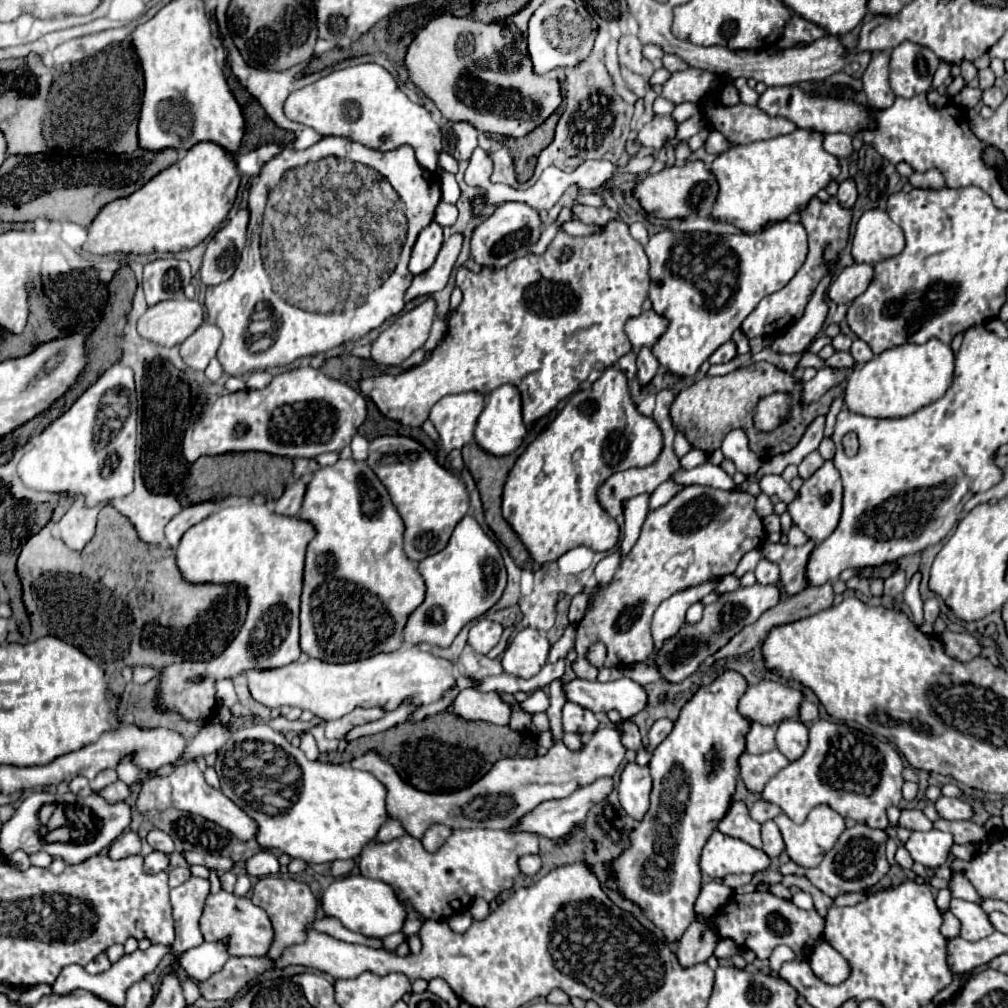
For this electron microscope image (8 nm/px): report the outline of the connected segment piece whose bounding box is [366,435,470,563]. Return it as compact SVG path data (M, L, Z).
M404 435L376 437L370 443L370 455L366 459L366 465L378 475L382 485L388 489L390 499L406 525L406 555L418 563L442 551L456 523L466 515L470 505L464 483L454 473L440 467L432 453L420 441Z

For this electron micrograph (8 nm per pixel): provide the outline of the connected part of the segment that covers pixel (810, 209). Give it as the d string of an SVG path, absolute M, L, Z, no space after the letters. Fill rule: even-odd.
M812 197L808 201L808 205L800 211L800 223L804 225L804 229L808 233L808 245L810 245L806 263L798 269L798 273L792 277L792 281L784 289L780 289L772 295L766 295L756 305L756 309L744 319L742 333L748 339L750 337L770 337L770 323L790 323L790 319L798 321L804 315L806 303L810 301L816 285L822 281L822 277L826 277L836 267L840 253L848 245L852 209L842 207L836 197L830 197L828 201L820 201L818 197Z

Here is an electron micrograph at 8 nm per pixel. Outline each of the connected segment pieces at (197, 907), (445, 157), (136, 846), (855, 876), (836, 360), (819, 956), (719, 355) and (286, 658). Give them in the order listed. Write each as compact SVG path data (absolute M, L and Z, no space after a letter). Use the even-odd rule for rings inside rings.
M190 877L180 887L170 891L170 901L174 907L174 921L176 921L176 951L186 951L200 945L202 933L198 929L198 919L204 907L204 899L210 893L210 881L202 877Z
M440 153L438 157L438 171L448 171L448 173L456 173L458 171L458 163L450 153Z
M128 831L128 833L122 833L108 849L108 857L118 861L118 859L124 859L128 855L136 855L140 853L140 839L134 831Z
M858 823L850 829L846 829L838 837L836 845L832 847L832 851L826 853L824 861L818 867L806 869L794 861L788 861L780 867L780 873L782 875L806 875L814 887L818 887L822 893L826 893L832 899L846 895L846 893L852 893L852 891L864 891L868 887L874 887L890 869L890 863L886 861L884 841L886 841L886 831L872 829L864 823Z
M836 351L828 361L828 367L852 367L854 365L854 357L850 355L850 351Z
M828 943L818 945L810 955L808 963L814 975L830 985L838 985L850 975L850 963Z
M726 341L726 343L722 343L714 353L712 353L712 357L708 359L710 361L710 365L714 365L714 363L728 363L728 361L732 361L736 357L736 343L734 341Z
M244 499L242 503L226 505L184 533L176 549L178 567L184 579L190 583L242 583L246 587L246 593L250 595L250 607L248 607L248 619L244 621L240 633L226 647L222 655L210 661L184 661L184 663L174 663L162 669L162 701L168 709L178 711L186 719L202 717L204 721L208 721L216 707L216 697L214 697L216 679L222 679L222 677L230 679L232 675L244 673L250 667L254 669L282 667L300 657L302 651L300 651L300 619L298 617L300 617L300 595L302 595L302 583L304 583L304 555L314 535L316 535L316 529L312 523L302 521L298 517L274 513L270 511L270 507L266 507L266 503L258 505L258 501L254 499Z

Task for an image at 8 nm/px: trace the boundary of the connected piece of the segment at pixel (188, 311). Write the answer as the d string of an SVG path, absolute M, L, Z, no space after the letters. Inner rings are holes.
M196 299L162 301L138 319L138 333L164 347L180 345L204 323L204 307Z

